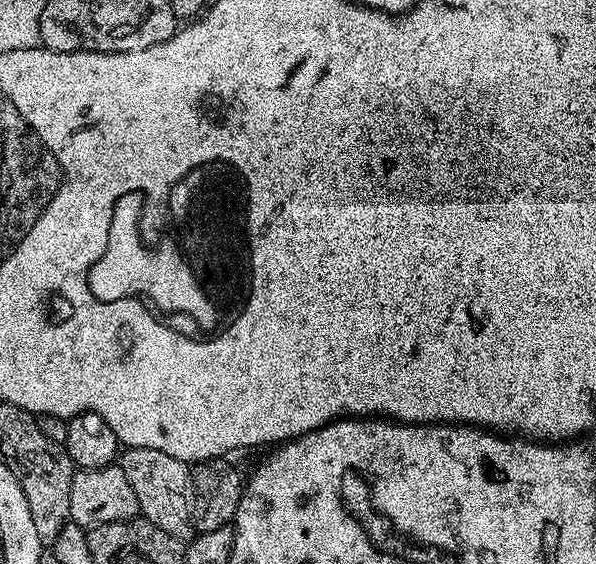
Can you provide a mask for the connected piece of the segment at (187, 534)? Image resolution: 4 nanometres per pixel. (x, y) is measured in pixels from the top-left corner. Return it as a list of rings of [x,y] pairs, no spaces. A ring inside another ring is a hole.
[[[134,446],[120,455],[119,465],[135,492],[135,500],[139,500],[140,517],[146,518],[151,524],[159,524],[163,532],[171,532],[171,536],[176,538],[189,540],[194,537],[189,509],[191,470],[186,463],[175,460],[175,456],[167,456],[167,452],[155,452],[155,448]]]

